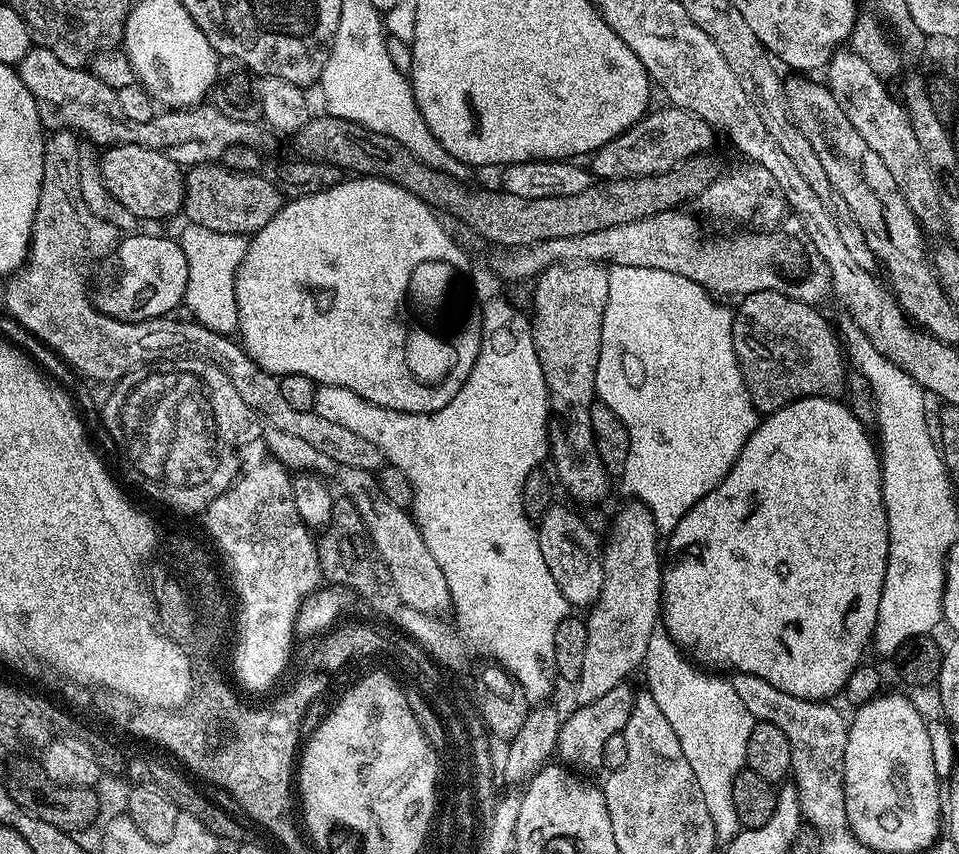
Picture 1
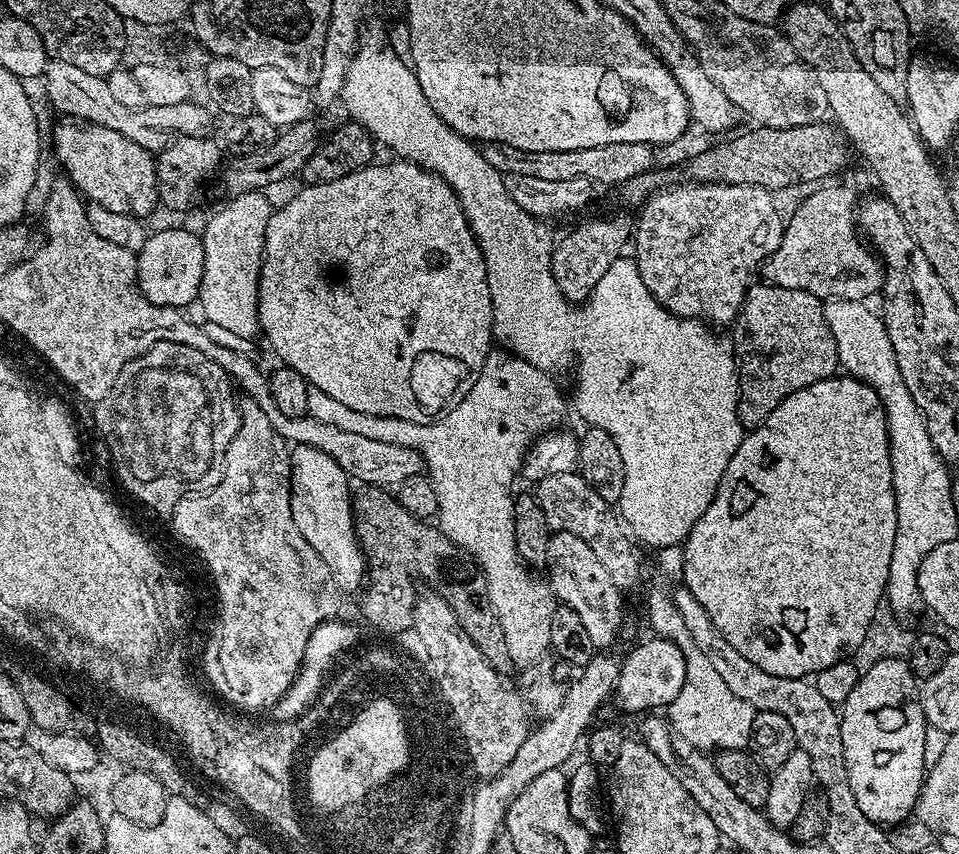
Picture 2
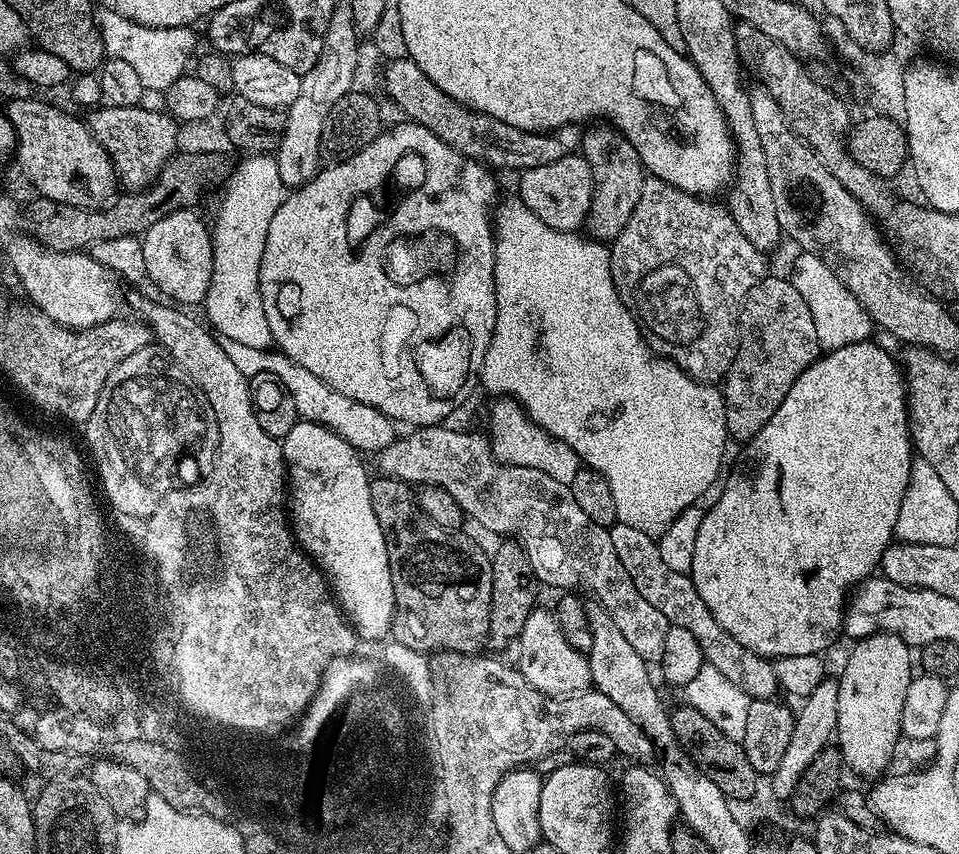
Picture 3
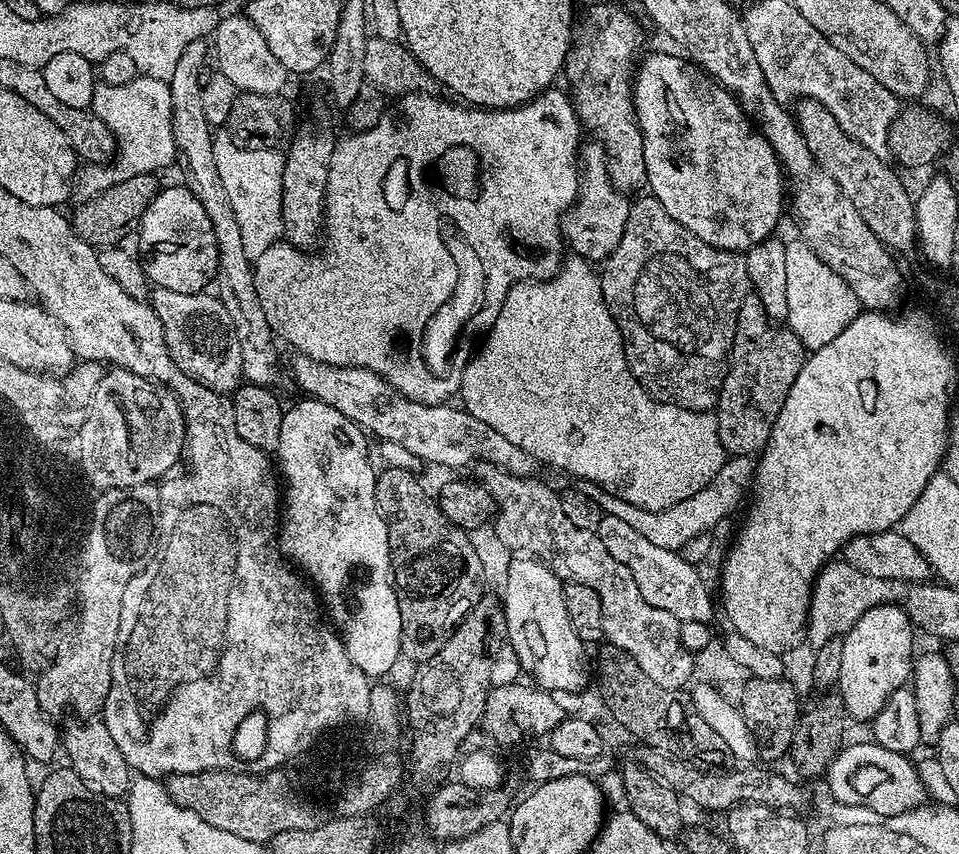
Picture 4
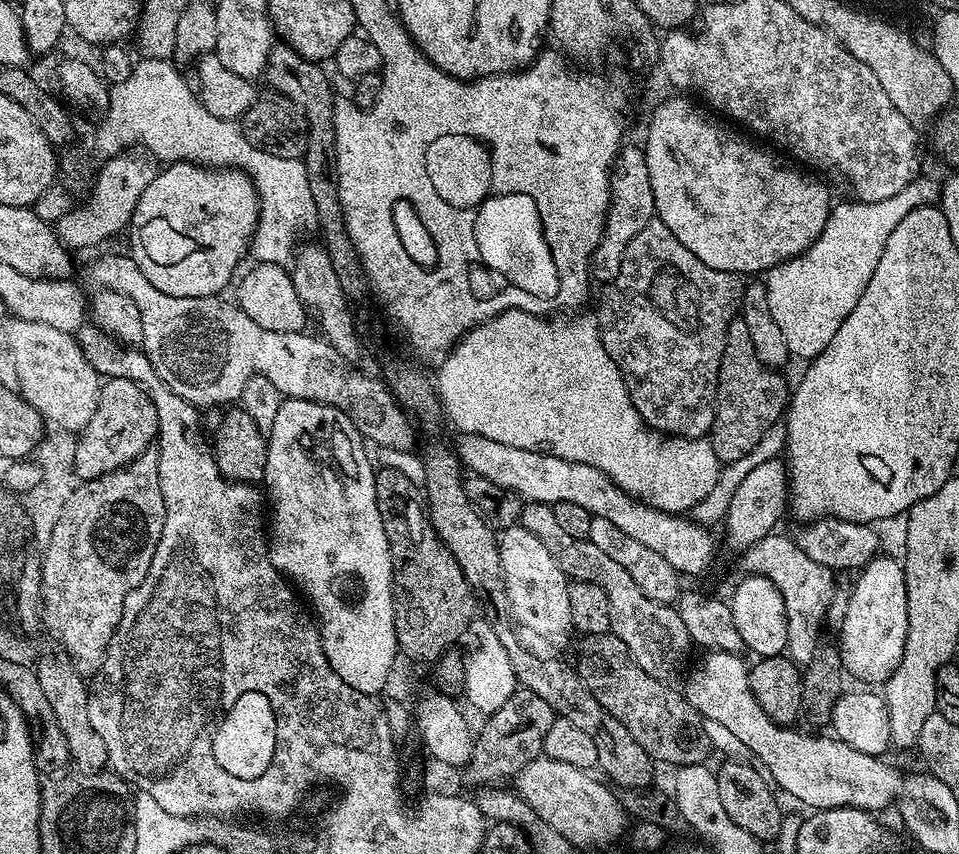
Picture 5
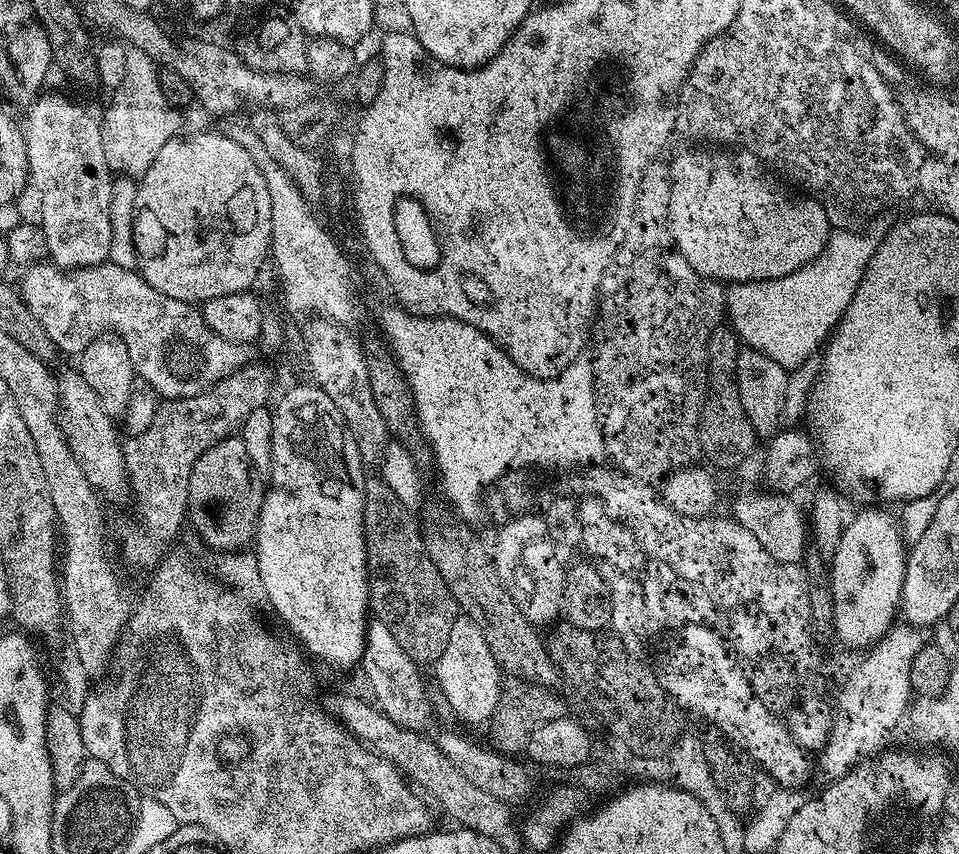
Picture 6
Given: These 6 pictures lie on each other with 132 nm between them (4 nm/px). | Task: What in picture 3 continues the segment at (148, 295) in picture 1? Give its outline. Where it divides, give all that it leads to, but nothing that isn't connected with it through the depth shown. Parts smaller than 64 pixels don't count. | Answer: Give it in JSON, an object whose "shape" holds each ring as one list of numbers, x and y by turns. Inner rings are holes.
{"shape":[[179,208,174,214,166,214,166,218,154,222,154,226,142,233,142,254,146,258,148,280,156,283,157,290,165,292,169,301,180,306,203,305,210,290,212,233,198,213,196,210]]}

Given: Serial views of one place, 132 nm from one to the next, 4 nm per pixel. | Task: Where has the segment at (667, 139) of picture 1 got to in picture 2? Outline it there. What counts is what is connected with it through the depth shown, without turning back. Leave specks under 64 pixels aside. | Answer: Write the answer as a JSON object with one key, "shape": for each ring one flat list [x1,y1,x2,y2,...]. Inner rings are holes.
{"shape":[[490,142,480,148,482,158,494,166,494,170,510,174,530,174,530,178,542,178,549,182,567,182,570,178,584,176,593,185,625,184,643,172,653,171,653,145,642,142,610,142,610,146,590,146,586,150,542,150,541,152,523,152,518,146,506,146,502,142]]}

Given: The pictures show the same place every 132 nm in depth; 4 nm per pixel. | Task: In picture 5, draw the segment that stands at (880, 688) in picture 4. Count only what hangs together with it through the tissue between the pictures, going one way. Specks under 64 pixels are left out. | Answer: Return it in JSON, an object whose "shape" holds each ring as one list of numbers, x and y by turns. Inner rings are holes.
{"shape":[[884,554,876,555,865,568,859,569,855,577,852,593,847,607,846,620,838,635,840,657,844,663,844,671,856,680,865,680,868,686,880,686,889,680,902,662,902,654,906,646,908,633,908,591,904,581,904,566,899,559]]}

